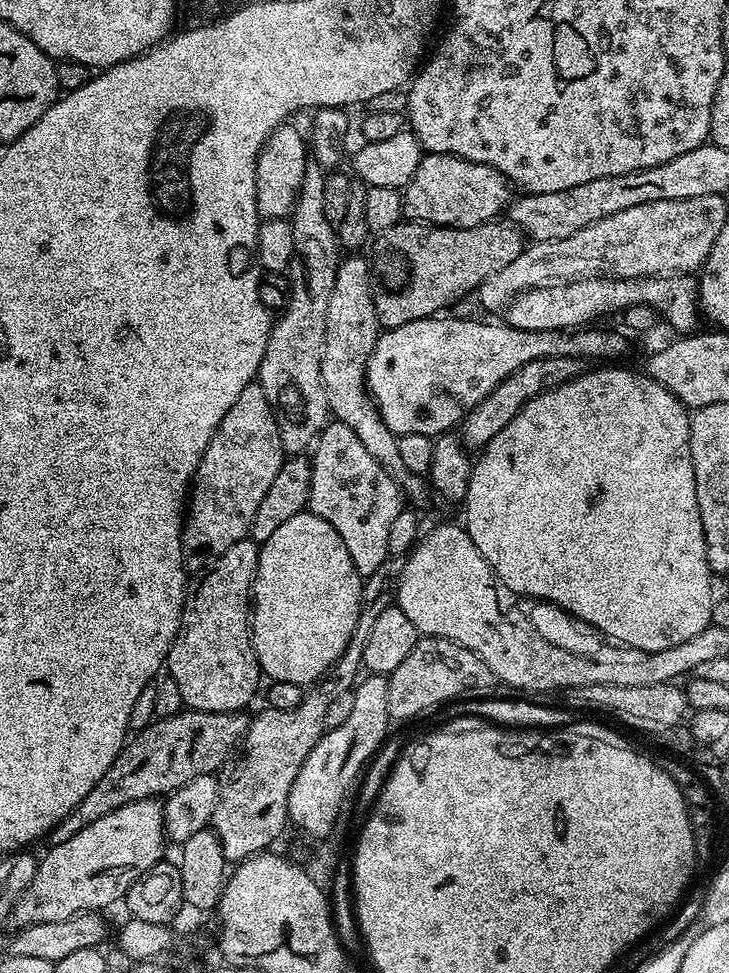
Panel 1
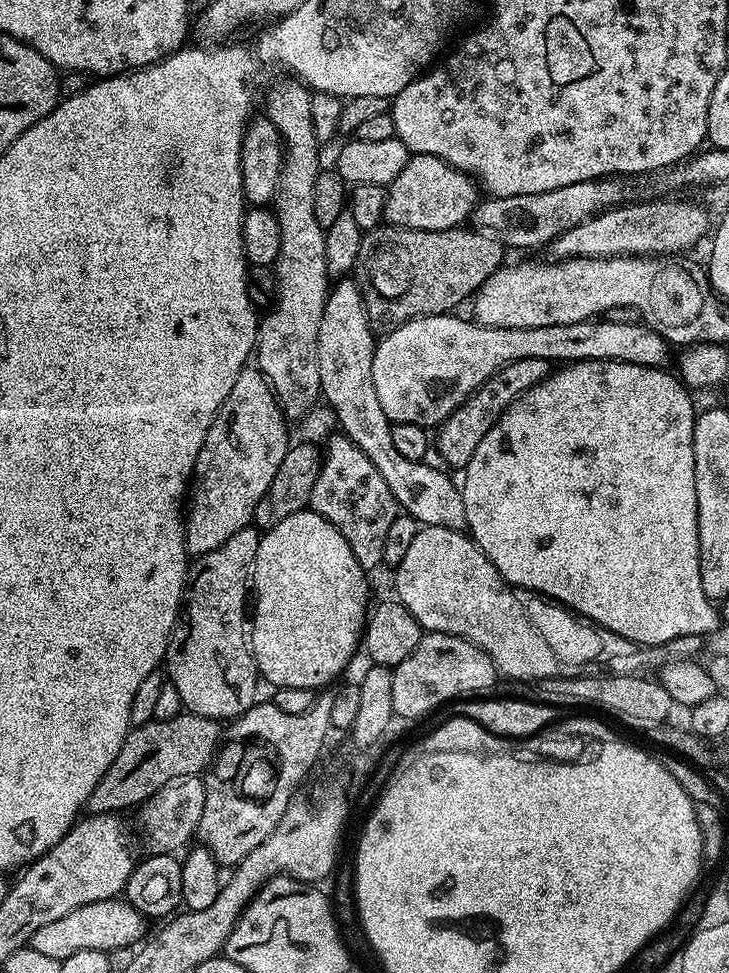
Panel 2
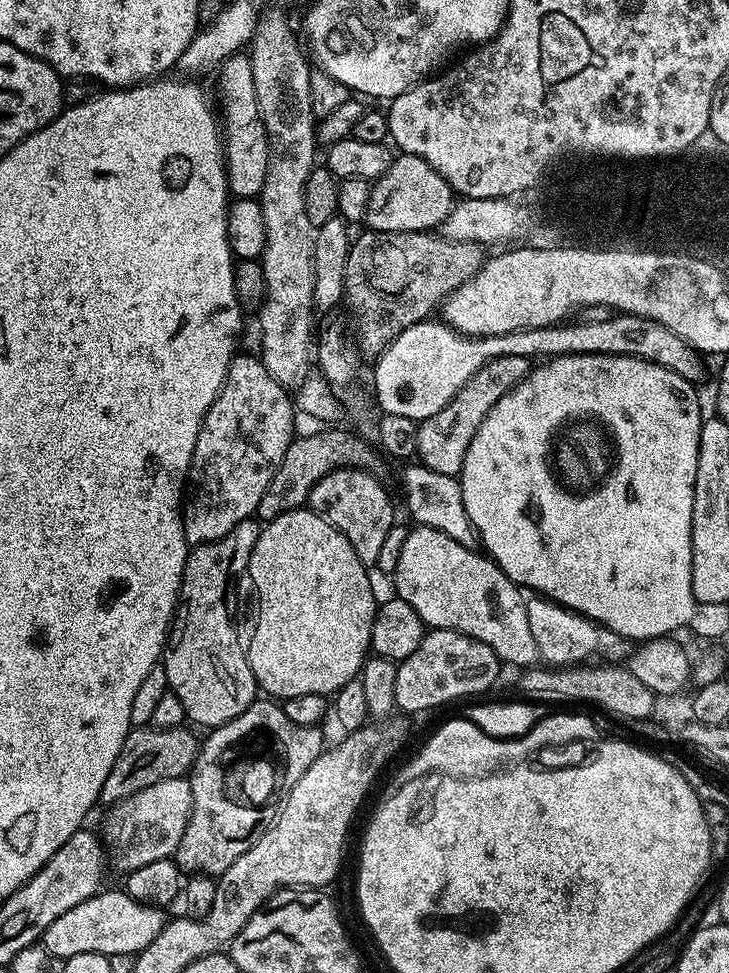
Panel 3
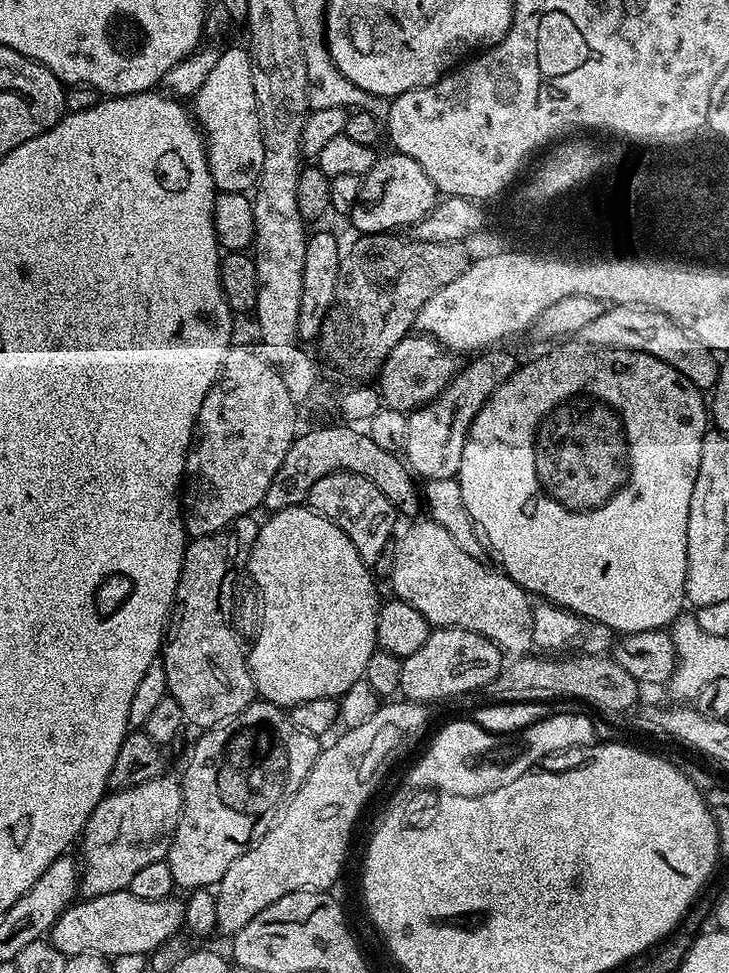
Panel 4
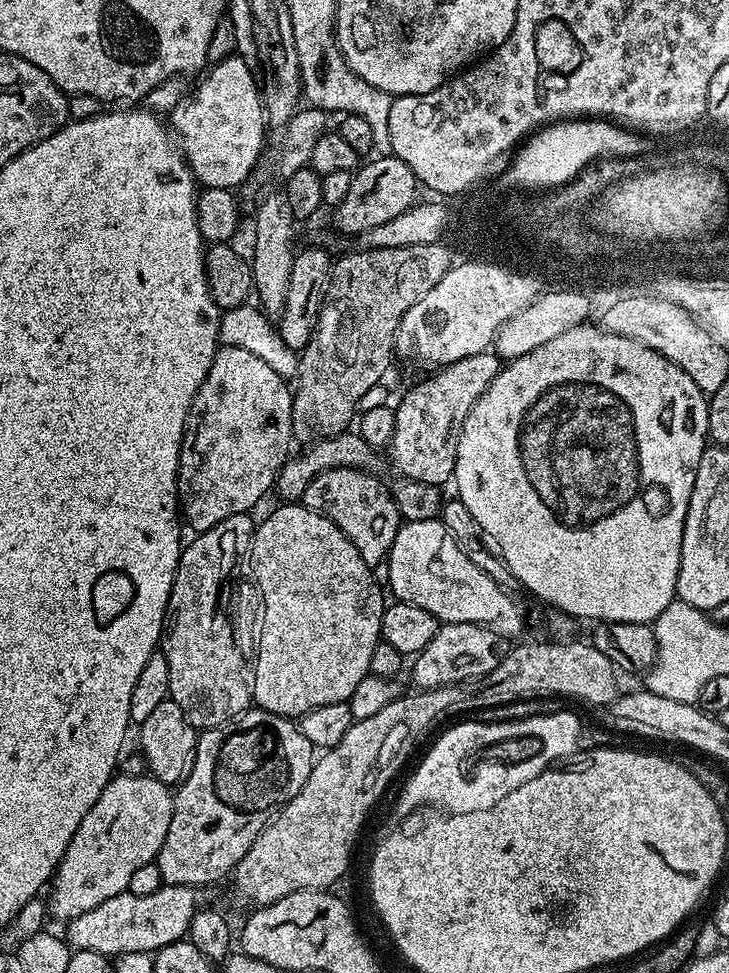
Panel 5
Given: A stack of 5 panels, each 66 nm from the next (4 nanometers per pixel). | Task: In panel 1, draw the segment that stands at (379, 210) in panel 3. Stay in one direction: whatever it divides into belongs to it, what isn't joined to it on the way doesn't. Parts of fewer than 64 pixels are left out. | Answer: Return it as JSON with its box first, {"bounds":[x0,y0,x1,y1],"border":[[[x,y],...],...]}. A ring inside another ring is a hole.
{"bounds":[402,152,514,228],"border":[[[434,152],[431,154],[421,155],[420,165],[418,166],[418,170],[413,174],[412,181],[408,183],[407,188],[403,189],[402,195],[404,198],[404,214],[405,217],[409,221],[419,222],[421,224],[443,224],[449,228],[473,228],[474,226],[478,226],[479,224],[487,224],[489,222],[495,221],[497,219],[496,216],[505,211],[507,209],[510,201],[513,199],[514,194],[512,194],[511,190],[508,189],[510,187],[509,181],[503,176],[500,171],[496,168],[491,168],[489,164],[479,164],[478,162],[474,162],[473,160],[464,160],[460,156],[447,156],[446,154],[442,154],[441,152]]]}

